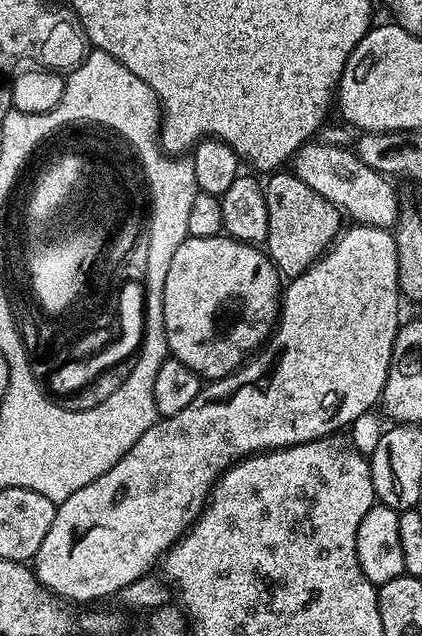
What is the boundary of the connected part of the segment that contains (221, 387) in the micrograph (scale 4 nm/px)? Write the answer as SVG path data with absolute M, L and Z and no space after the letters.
M353 224L350 227L350 230L342 229L334 238L333 245L313 265L308 266L298 278L288 279L281 295L281 309L277 315L277 321L263 348L258 349L248 361L238 366L227 377L202 385L199 396L195 396L195 400L191 400L191 404L187 404L183 412L175 412L175 416L161 418L154 422L151 428L147 428L147 432L143 432L143 436L139 436L139 440L135 440L135 444L115 465L107 468L107 472L103 472L103 476L91 480L87 488L79 488L79 492L67 496L67 500L60 502L55 512L55 520L51 520L51 529L47 531L47 536L43 536L43 544L39 544L39 552L35 559L37 579L52 594L73 604L76 602L93 604L96 603L93 602L96 598L112 599L120 590L127 588L127 584L150 573L158 565L165 551L170 550L185 535L185 531L197 521L198 516L205 509L205 503L209 501L214 482L234 462L248 458L250 454L259 454L267 450L282 450L284 446L303 444L316 438L326 438L328 434L344 431L344 426L351 425L356 418L363 417L372 406L376 407L380 403L381 393L387 384L389 367L393 364L397 327L403 321L403 315L401 315L403 297L397 286L396 242L388 229L379 226Z

